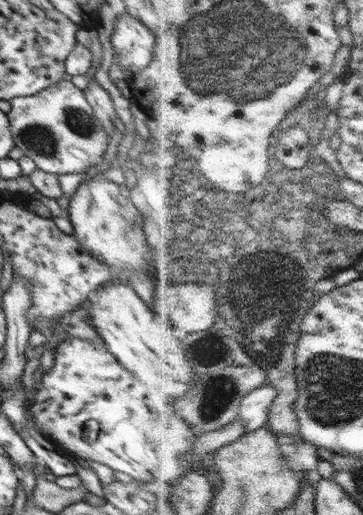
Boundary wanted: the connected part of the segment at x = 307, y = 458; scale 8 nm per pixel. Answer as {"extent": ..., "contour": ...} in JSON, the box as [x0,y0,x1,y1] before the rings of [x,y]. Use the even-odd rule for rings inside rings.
{"extent":[279,434,321,472],"contour":[[[289,434],[279,435],[279,444],[283,450],[283,456],[289,462],[289,468],[295,472],[310,471],[319,468],[321,458],[317,454],[317,446],[307,442],[301,436],[289,436]]]}

